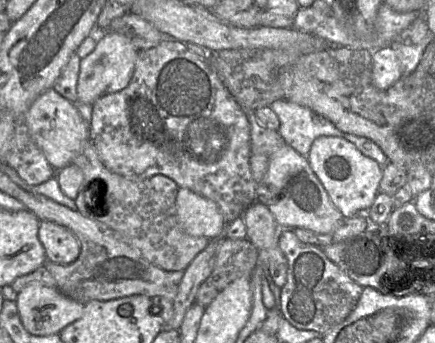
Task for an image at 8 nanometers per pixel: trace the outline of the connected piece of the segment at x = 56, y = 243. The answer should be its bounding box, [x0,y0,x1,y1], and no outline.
[38,221,80,264]

